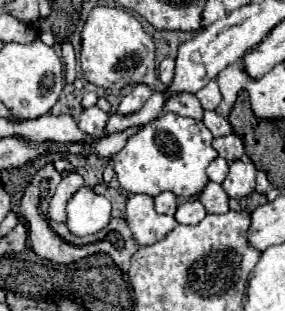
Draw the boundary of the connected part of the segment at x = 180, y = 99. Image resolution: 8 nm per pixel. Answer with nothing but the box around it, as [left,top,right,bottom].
[164,92,204,120]

